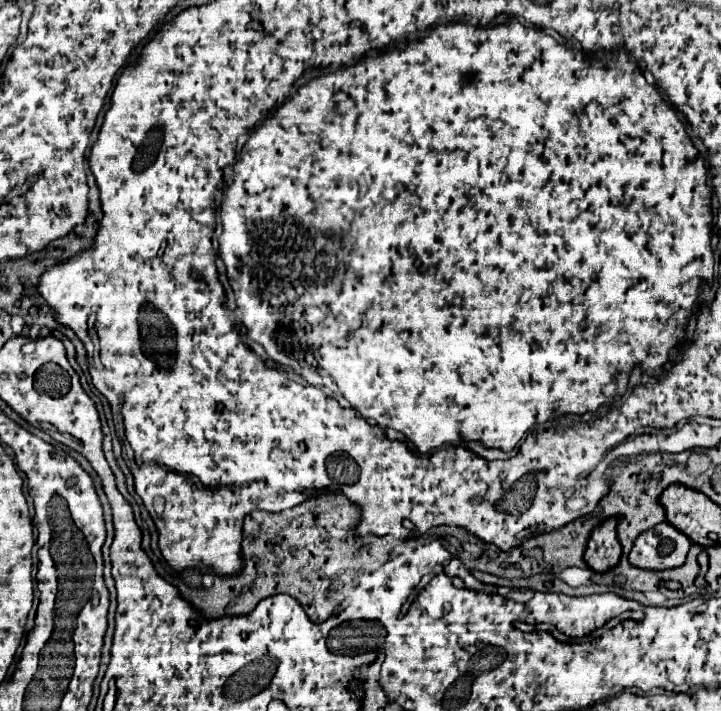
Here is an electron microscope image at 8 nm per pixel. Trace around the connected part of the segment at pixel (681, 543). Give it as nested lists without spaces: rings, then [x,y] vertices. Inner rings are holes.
[[[662,522],[656,528],[640,534],[628,556],[632,566],[644,570],[668,570],[686,562],[686,554],[692,542],[670,522]]]

